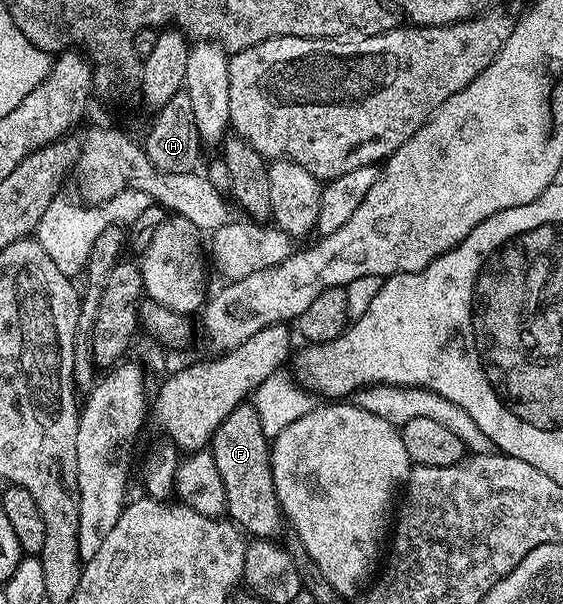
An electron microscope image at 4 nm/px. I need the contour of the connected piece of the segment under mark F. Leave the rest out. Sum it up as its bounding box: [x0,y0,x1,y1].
[209,405,285,540]

